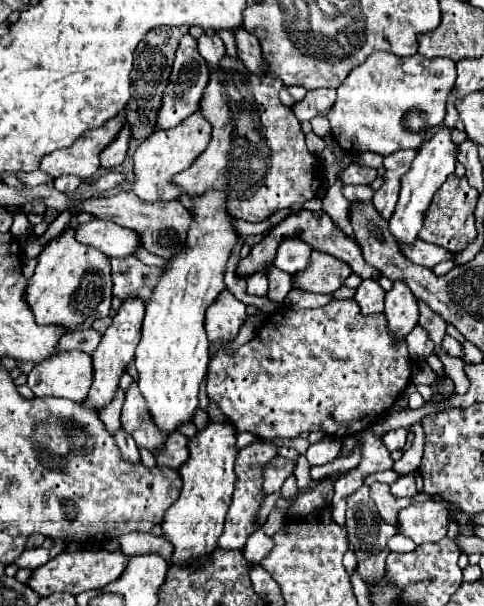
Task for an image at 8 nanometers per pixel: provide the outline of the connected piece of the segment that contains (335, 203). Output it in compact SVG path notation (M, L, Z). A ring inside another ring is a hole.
M338 175L336 183L328 188L326 196L322 200L322 210L326 211L345 235L354 239L355 235L348 218L351 203L343 196L341 192L342 186Z

